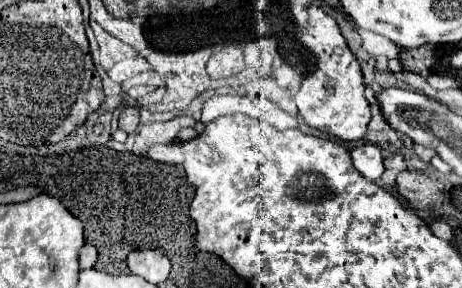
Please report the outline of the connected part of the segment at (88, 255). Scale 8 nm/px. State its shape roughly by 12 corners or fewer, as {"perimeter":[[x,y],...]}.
{"perimeter":[[85,244],[79,252],[79,268],[95,264],[95,246]]}

